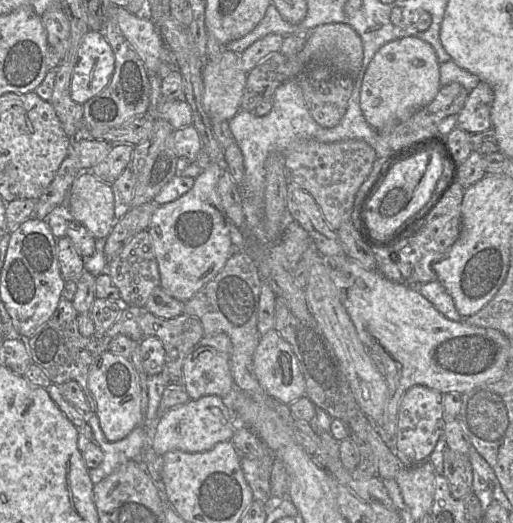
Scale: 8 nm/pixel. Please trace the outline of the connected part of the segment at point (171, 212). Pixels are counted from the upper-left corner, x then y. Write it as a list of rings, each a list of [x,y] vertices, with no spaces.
[[[210,161],[209,167],[194,179],[191,190],[156,209],[147,229],[158,263],[160,286],[184,303],[211,281],[234,254],[228,219],[218,194],[219,175],[218,165]]]

